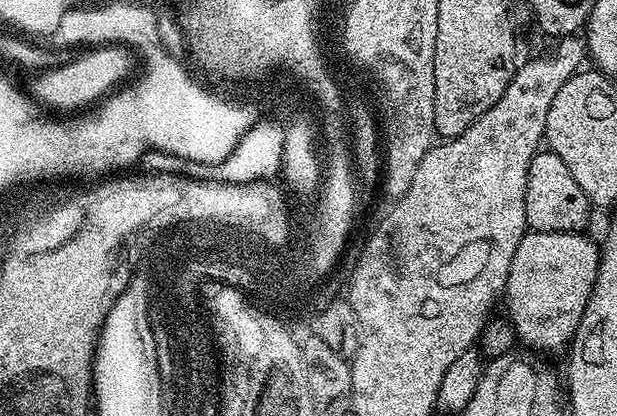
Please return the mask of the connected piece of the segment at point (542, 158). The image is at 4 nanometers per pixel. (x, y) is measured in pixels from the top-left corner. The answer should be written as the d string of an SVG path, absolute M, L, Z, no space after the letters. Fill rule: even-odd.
M547 149L537 151L530 161L524 200L526 201L526 221L533 231L580 233L585 230L584 226L587 225L588 218L594 214L594 208L589 203L586 193L582 193L578 181L574 181L570 169L566 169L562 157Z

